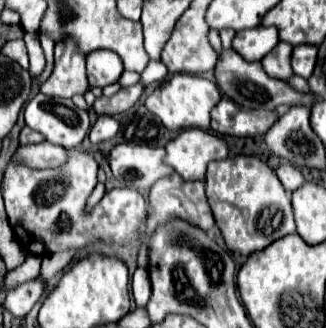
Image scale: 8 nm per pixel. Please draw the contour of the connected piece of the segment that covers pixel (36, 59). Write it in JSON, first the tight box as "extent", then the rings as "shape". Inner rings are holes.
{"extent":[24,33,46,77],"shape":[[[25,33],[24,41],[29,55],[29,73],[32,77],[40,75],[46,65],[46,59],[36,33]]]}

